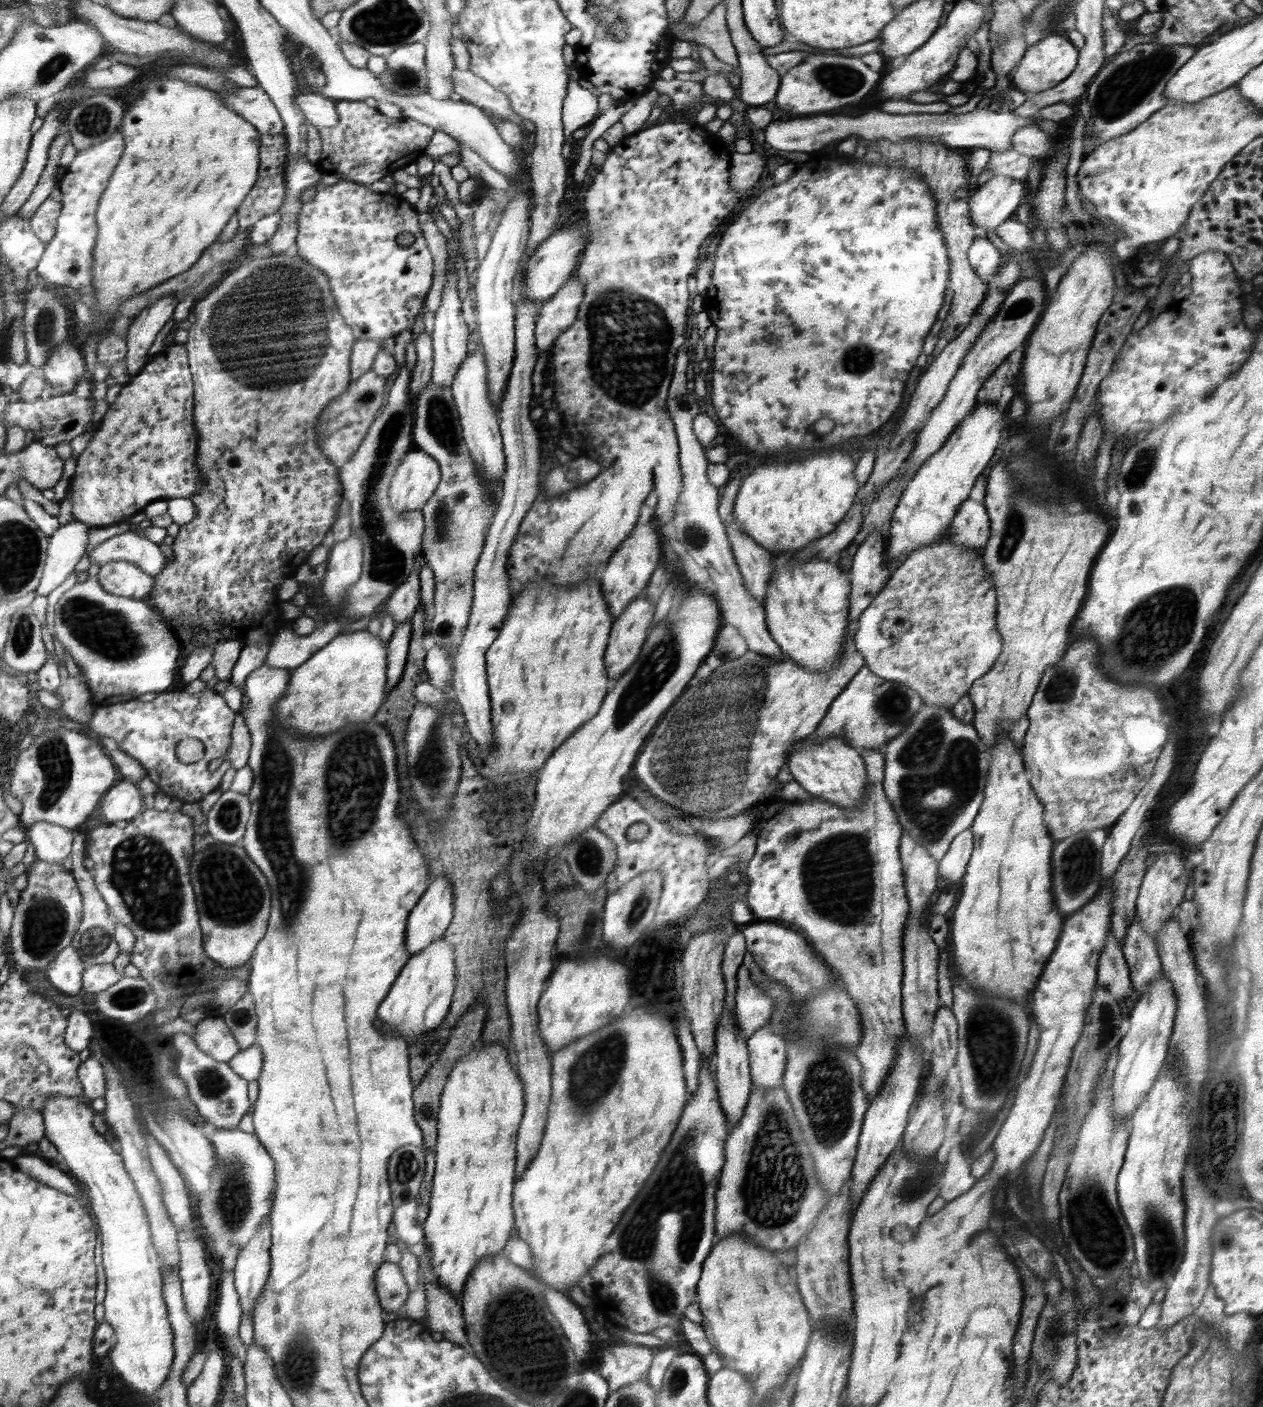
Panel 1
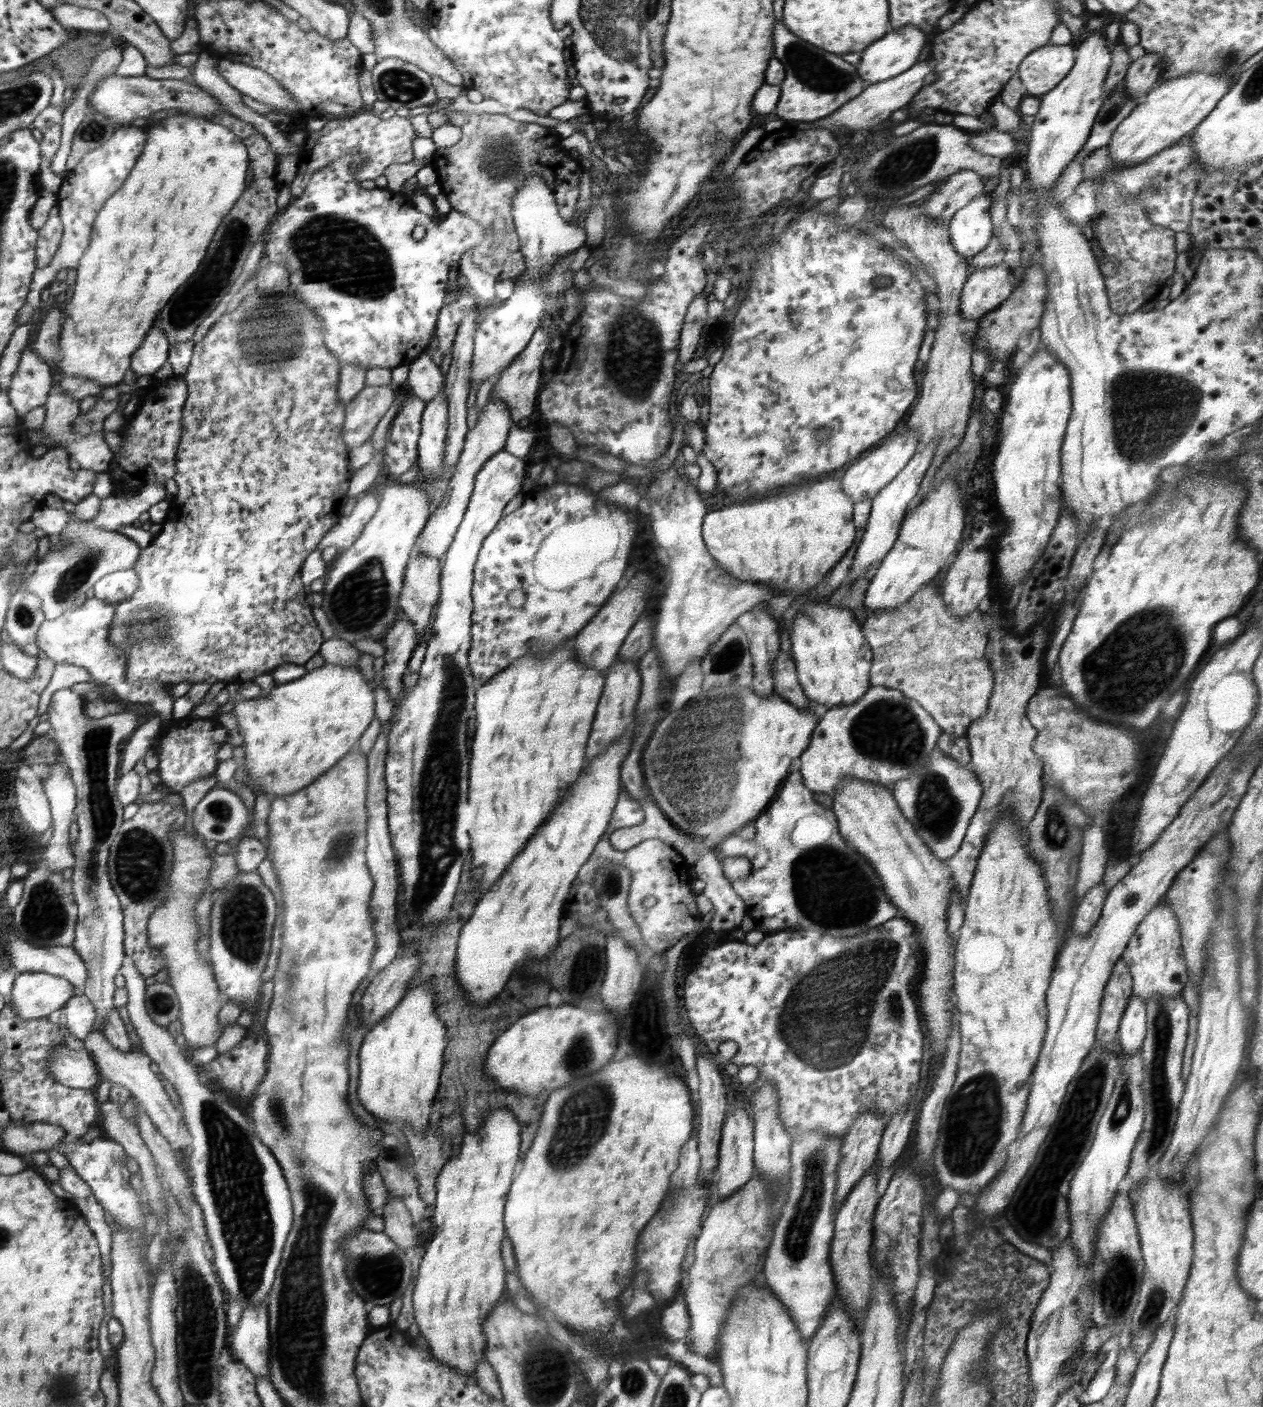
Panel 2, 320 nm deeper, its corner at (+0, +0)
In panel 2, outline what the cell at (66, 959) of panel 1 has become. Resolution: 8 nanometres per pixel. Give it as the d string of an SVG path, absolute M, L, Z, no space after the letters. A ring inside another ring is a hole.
M42 972L16 973L12 992L6 1003L16 1009L17 1016L24 1020L42 1018L52 1014L54 1010L62 1010L74 996L74 985L61 976Z

